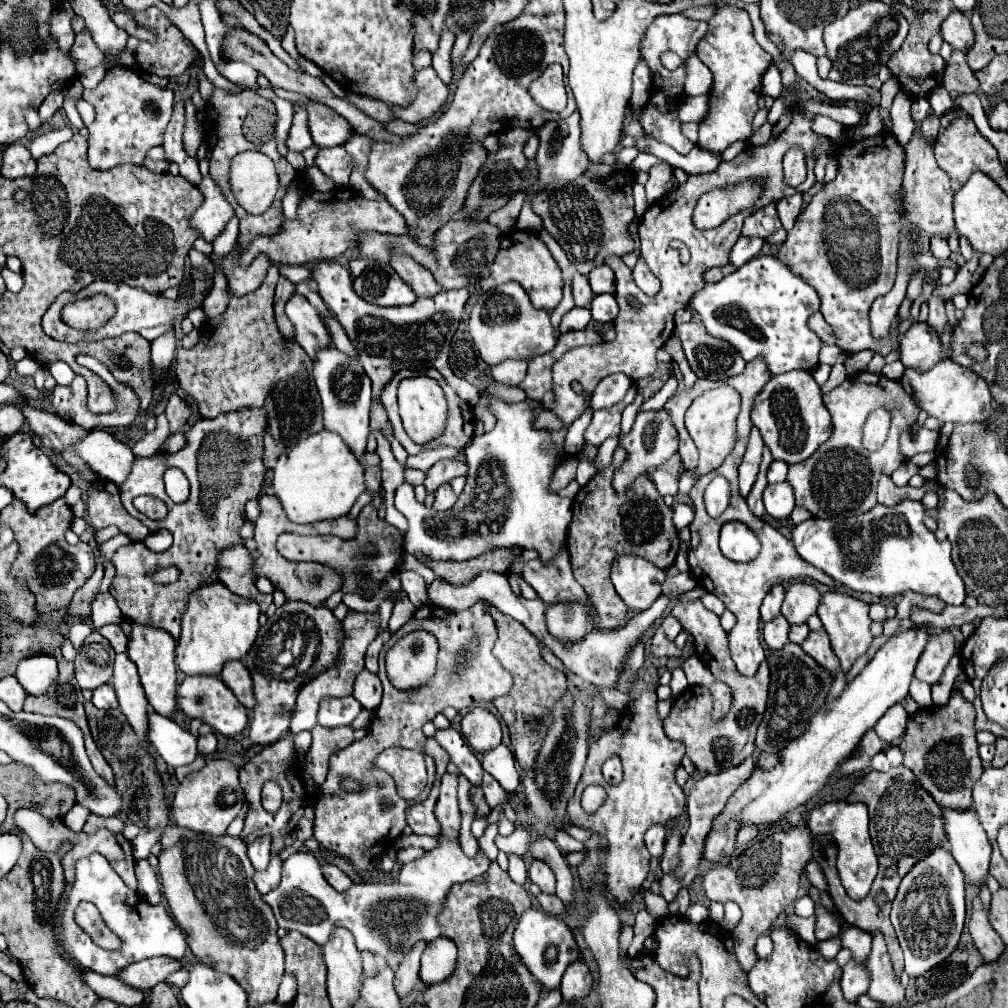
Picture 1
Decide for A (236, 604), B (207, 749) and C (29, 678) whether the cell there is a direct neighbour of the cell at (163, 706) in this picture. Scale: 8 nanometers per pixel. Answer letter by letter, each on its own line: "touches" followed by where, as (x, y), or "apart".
A: touches (174, 659)
B: apart
C: apart

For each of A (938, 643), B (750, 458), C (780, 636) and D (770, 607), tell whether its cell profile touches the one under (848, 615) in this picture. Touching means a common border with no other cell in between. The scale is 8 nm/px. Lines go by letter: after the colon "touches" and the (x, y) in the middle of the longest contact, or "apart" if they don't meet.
A: apart
B: apart
C: apart
D: apart

